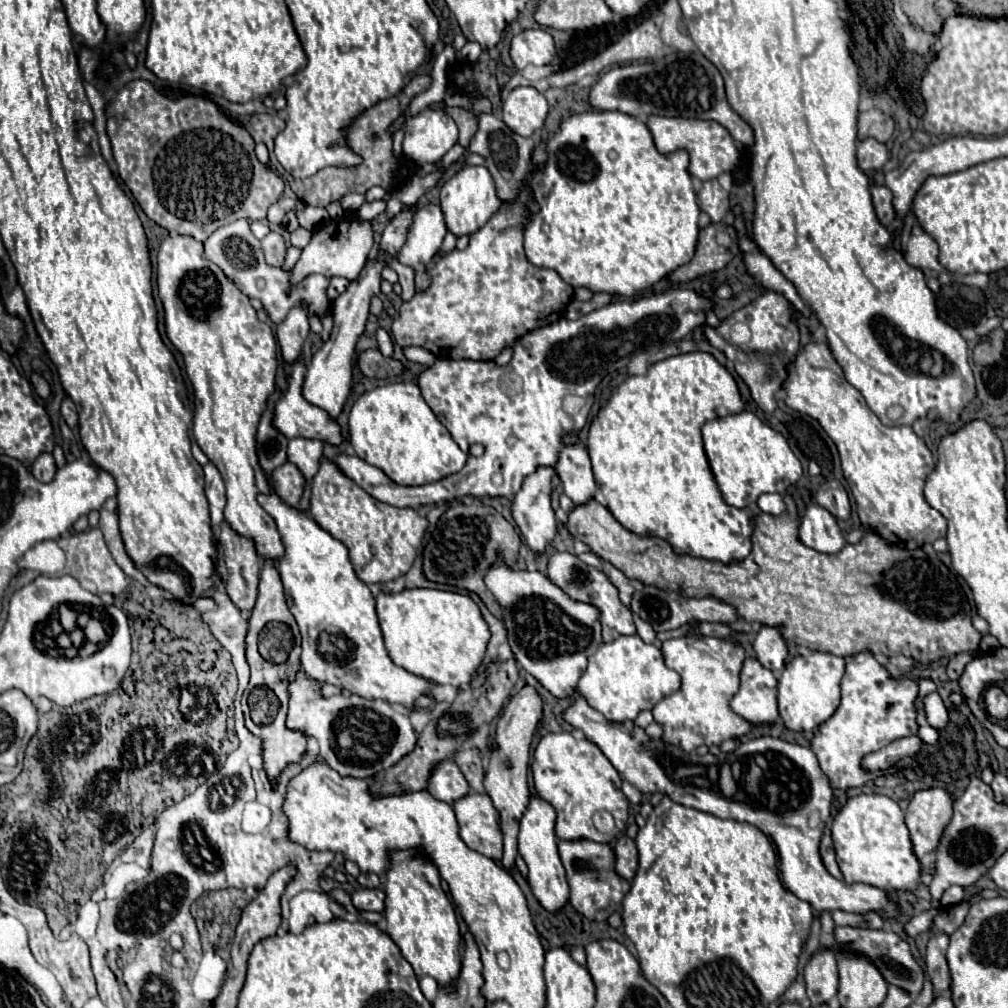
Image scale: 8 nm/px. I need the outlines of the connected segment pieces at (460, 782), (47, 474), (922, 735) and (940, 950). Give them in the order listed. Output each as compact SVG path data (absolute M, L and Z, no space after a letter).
M450 760L440 762L434 768L434 774L430 776L430 786L426 790L430 790L430 794L434 794L434 798L438 800L454 804L470 792L470 784L466 782L460 768Z
M40 454L34 464L32 464L32 474L40 480L40 482L50 482L56 474L56 464L54 464L54 458L52 454Z
M924 724L924 726L918 728L918 738L920 738L922 742L926 742L926 744L934 744L934 742L938 742L938 732L936 732L932 726Z
M934 934L926 946L926 972L934 984L934 992L950 988L950 970L946 962L946 948L950 938L946 934Z

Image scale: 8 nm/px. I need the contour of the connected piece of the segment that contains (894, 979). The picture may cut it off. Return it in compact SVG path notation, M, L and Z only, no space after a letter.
M836 926L834 936L836 936L836 942L840 946L848 946L848 948L852 948L856 952L862 952L862 954L870 956L888 984L904 988L906 992L910 992L912 998L916 998L920 994L922 982L924 982L924 972L918 966L916 958L912 956L910 946L908 946L908 942L904 938L900 938L892 930L870 930L870 928L852 928L852 926Z

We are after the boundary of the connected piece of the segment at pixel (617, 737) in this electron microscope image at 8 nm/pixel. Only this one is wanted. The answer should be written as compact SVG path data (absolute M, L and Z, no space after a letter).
M578 696L564 712L562 712L564 722L568 722L570 726L578 728L584 732L584 736L596 744L602 754L614 764L614 768L642 794L654 794L654 792L662 792L666 794L670 800L688 806L688 808L696 808L708 814L714 814L718 818L734 818L738 822L748 822L756 828L760 828L764 834L768 834L778 850L778 858L780 858L780 876L782 876L782 884L794 892L800 900L810 902L810 906L818 912L832 912L832 910L846 910L846 912L858 912L858 914L866 914L870 910L882 910L886 916L896 916L898 914L898 906L894 900L888 898L886 890L868 886L868 884L846 884L844 880L836 880L822 864L820 852L818 852L818 844L826 826L826 820L830 818L830 806L832 806L832 798L834 798L834 788L830 786L828 776L820 770L816 754L810 748L798 746L798 744L790 744L786 740L780 738L772 738L772 736L760 736L748 742L742 742L736 750L724 754L704 754L698 756L694 752L684 752L680 746L668 744L662 738L650 738L644 728L634 726L632 720L626 722L610 722L606 720L600 712L596 712L594 708L588 706L586 698Z

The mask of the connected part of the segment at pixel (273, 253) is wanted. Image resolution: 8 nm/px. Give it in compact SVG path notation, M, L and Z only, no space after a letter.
M270 232L266 238L262 238L262 250L266 256L266 264L270 266L282 266L284 256L286 256L286 246L280 234Z

